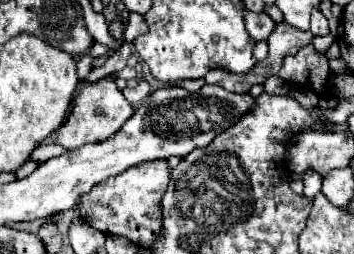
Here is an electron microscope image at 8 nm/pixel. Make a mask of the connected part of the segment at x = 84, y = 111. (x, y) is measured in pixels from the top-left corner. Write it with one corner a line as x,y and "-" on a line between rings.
110,75
102,77
98,81
86,83
80,89
80,93
74,97
72,113
70,113
66,125
62,125
58,131
54,131
50,137
46,137
44,143
54,143
54,145
62,145
66,149
76,149
78,145
86,145
90,141
102,141
102,137
110,137
110,133
114,133
114,129
118,129
118,125
122,125
122,121
126,121
126,117
130,117
130,113
134,113
134,107
126,101
122,91
116,87
114,79

